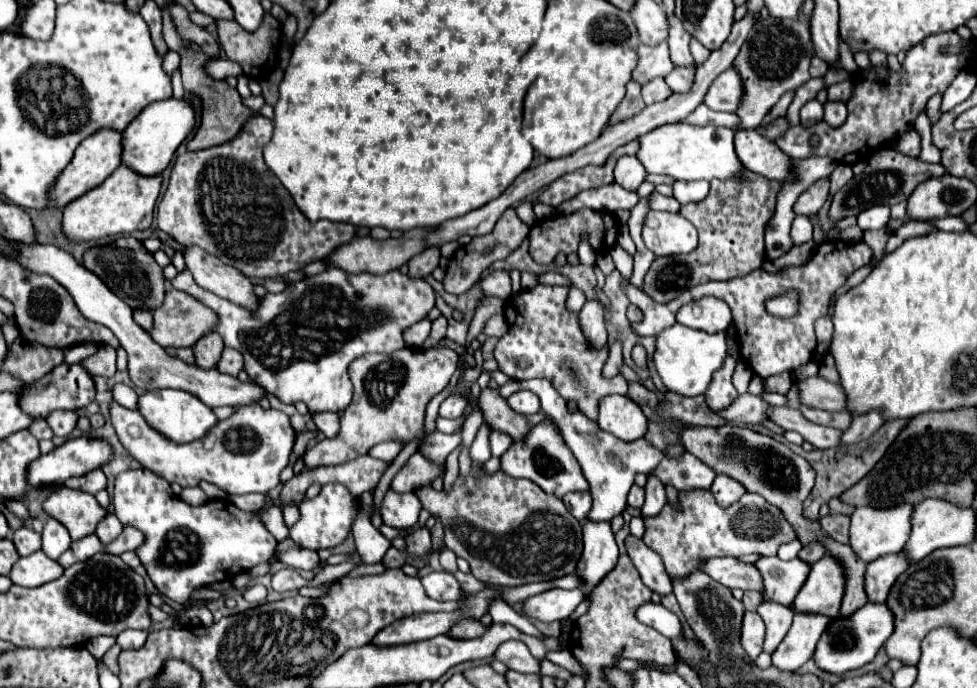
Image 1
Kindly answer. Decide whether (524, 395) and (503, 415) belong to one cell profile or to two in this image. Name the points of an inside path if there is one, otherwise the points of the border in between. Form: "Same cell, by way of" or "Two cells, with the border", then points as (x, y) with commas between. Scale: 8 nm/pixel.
Two cells, with the border (506, 399), (507, 404), (509, 404), (509, 406), (515, 412), (521, 413), (522, 415), (536, 414), (537, 412), (541, 411)

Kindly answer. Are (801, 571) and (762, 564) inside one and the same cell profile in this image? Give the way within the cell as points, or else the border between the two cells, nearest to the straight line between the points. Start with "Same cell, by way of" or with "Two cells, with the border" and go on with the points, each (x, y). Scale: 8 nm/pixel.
Same cell, by way of (782, 566)

